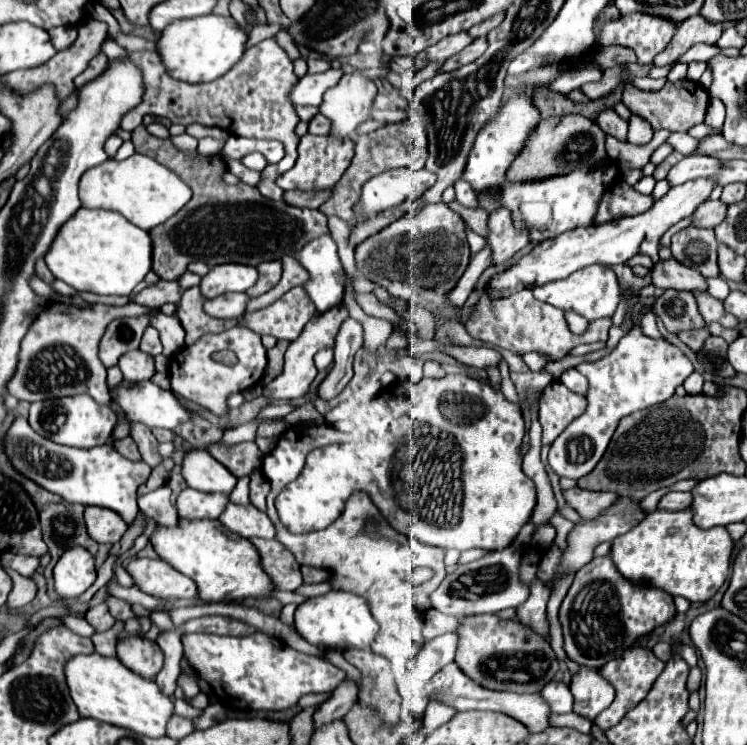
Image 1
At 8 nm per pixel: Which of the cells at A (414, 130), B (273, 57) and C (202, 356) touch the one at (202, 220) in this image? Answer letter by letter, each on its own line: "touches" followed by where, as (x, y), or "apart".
A: touches (322, 212)
B: touches (264, 195)
C: apart

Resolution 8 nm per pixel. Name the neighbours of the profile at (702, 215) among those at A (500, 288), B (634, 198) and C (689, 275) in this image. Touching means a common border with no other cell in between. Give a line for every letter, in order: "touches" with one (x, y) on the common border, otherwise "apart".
A: touches (698, 205)
B: apart
C: apart

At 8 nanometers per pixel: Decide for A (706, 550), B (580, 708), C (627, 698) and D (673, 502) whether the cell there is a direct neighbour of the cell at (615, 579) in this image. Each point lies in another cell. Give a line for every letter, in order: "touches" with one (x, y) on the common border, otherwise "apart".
A: touches (636, 584)
B: touches (589, 667)
C: touches (616, 658)
D: apart

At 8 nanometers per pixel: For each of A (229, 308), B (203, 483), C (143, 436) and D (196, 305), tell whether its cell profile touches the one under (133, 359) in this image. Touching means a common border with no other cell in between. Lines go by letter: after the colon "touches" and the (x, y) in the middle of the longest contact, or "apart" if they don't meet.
A: apart
B: apart
C: apart
D: apart

